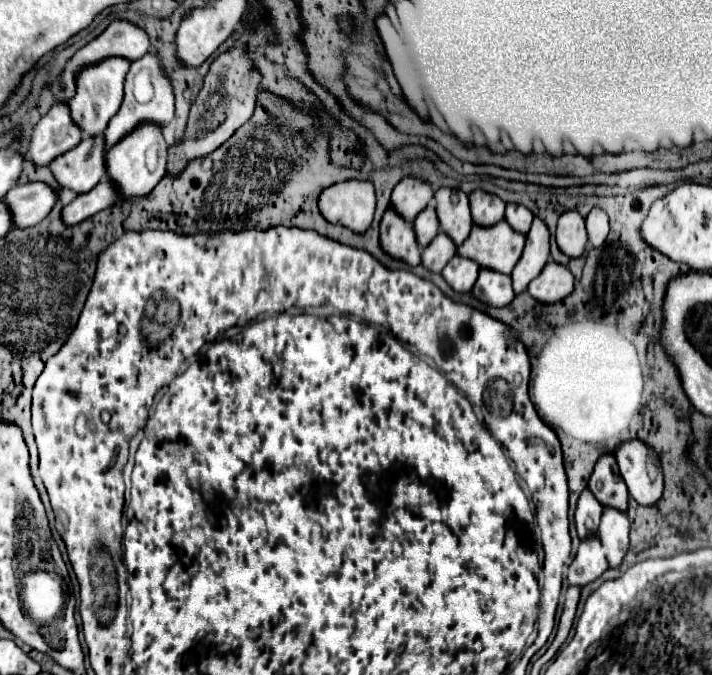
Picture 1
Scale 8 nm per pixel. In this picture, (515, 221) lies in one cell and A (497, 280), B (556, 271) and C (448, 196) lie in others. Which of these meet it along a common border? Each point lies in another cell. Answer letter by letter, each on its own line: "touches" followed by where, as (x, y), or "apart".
A: apart
B: apart
C: apart

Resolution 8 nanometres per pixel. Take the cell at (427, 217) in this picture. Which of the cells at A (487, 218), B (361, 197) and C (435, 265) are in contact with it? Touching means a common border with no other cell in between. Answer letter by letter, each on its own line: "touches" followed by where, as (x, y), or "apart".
A: apart
B: apart
C: touches (431, 240)

